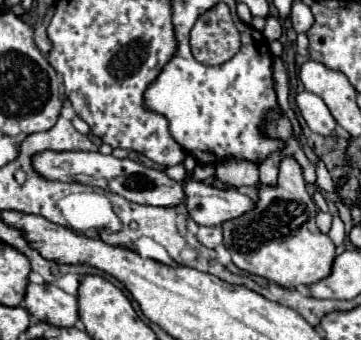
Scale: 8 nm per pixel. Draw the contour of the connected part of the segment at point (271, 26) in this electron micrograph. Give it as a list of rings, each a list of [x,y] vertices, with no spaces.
[[[268,16],[268,18],[266,18],[266,26],[264,26],[262,34],[266,36],[266,40],[268,40],[268,42],[280,40],[280,36],[282,36],[282,26],[280,26],[280,22],[278,22],[274,16]]]

